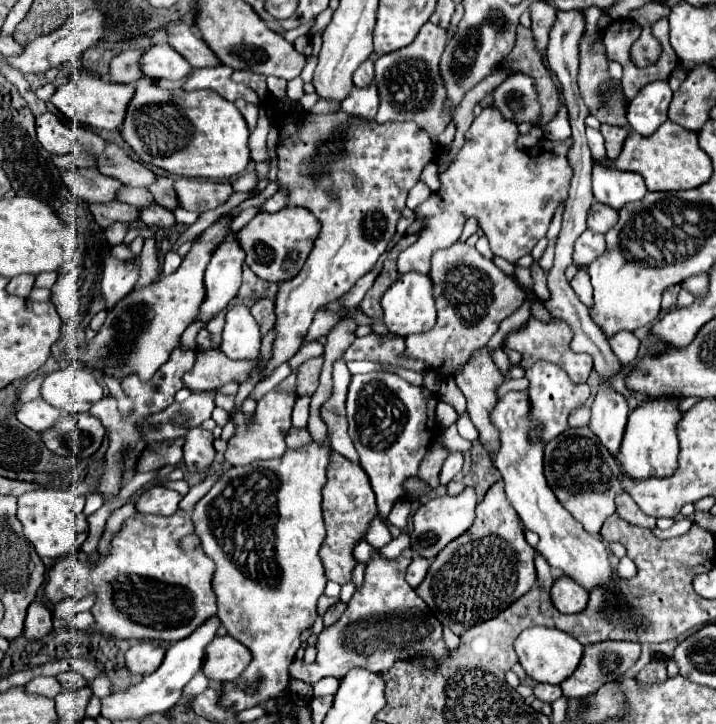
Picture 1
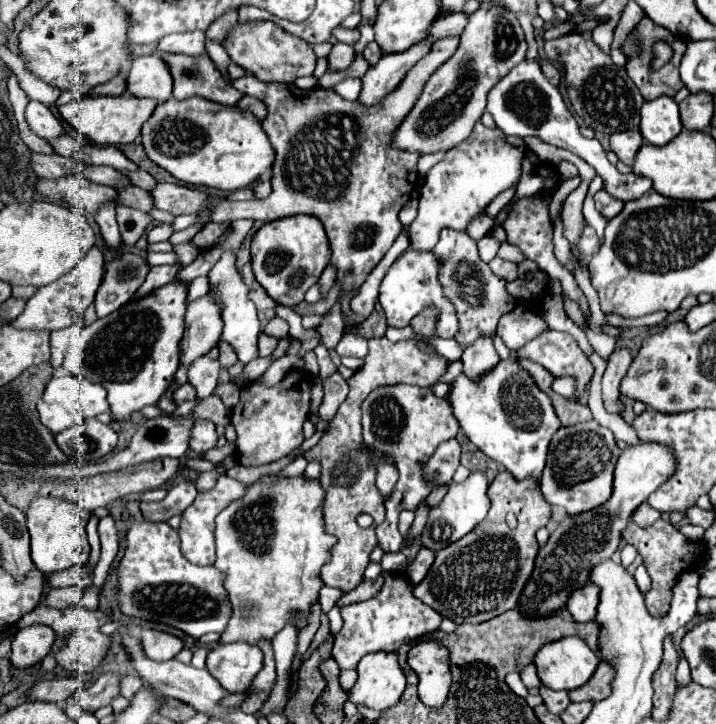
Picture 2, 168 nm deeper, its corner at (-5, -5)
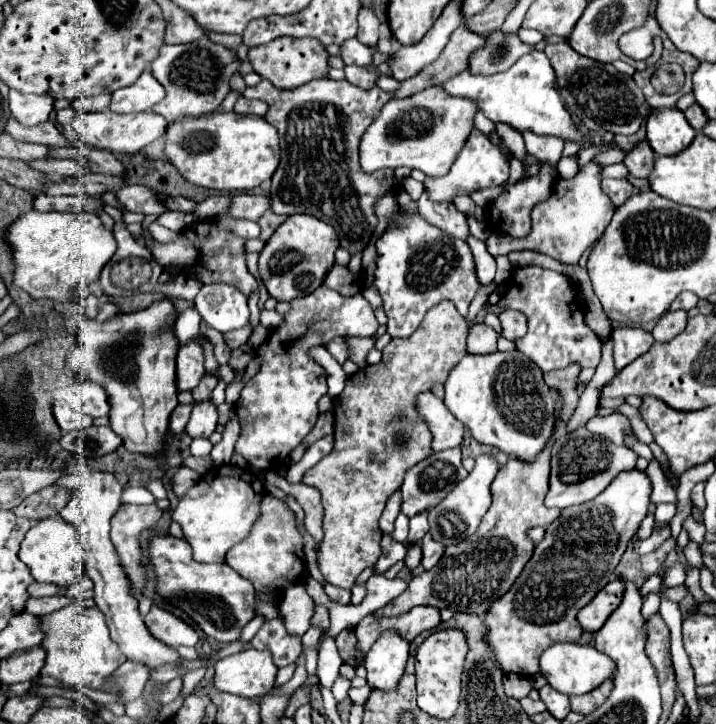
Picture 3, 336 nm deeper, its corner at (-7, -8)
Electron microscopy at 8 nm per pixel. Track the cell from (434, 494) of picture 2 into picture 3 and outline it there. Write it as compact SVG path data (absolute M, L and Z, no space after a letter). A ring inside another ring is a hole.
M420 512L414 518L410 518L410 534L406 542L420 542L426 532L428 532L428 512Z

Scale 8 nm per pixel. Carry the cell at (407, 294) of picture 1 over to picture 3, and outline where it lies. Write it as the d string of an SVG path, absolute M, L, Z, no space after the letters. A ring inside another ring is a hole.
M396 214L398 226L388 230L378 240L378 262L374 272L374 286L378 288L384 312L388 316L388 334L406 338L422 322L428 308L440 300L450 300L458 312L466 318L468 306L478 290L478 278L470 246L458 238L448 238L436 230L436 226L422 220L420 214L406 216Z

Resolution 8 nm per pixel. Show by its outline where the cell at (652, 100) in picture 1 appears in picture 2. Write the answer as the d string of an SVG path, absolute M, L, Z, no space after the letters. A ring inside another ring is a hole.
M666 95L654 101L646 101L640 117L642 137L650 145L666 145L684 129L678 113L678 103Z

